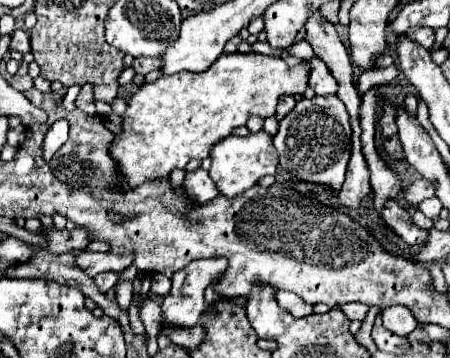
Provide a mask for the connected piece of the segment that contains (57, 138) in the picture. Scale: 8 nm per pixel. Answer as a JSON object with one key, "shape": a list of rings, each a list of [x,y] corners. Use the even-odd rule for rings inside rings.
{"shape":[[[66,119],[55,121],[47,135],[45,135],[45,143],[43,143],[43,157],[45,159],[51,159],[53,153],[68,140],[69,124]]]}

